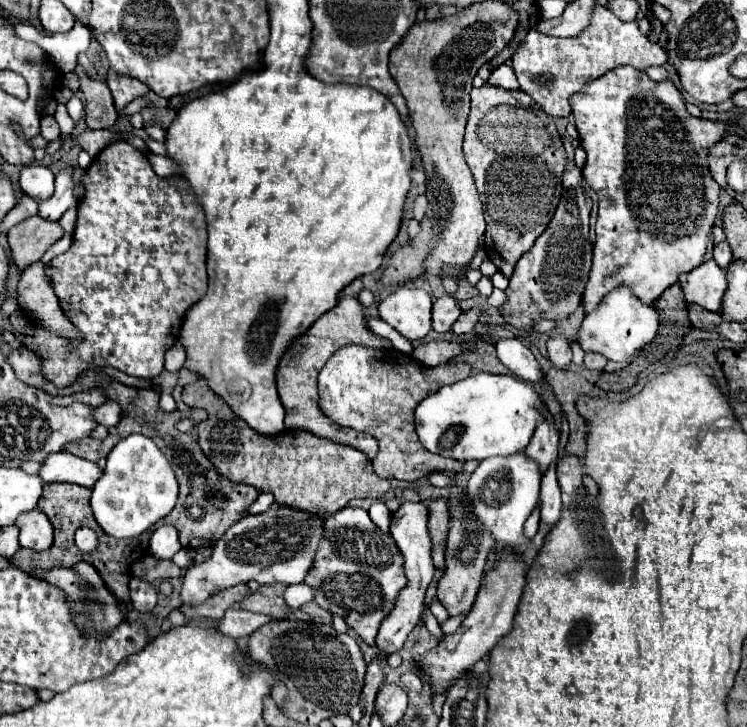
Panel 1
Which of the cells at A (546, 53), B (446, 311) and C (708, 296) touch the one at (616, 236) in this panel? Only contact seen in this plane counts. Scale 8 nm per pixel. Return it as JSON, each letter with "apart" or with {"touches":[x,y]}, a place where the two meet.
{"A":{"touches":[602,76]},"B":"apart","C":{"touches":[693,268]}}

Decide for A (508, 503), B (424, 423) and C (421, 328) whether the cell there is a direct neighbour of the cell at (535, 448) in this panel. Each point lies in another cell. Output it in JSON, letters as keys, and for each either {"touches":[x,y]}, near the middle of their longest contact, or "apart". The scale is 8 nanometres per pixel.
{"A":{"touches":[534,461]},"B":{"touches":[534,431]},"C":"apart"}

